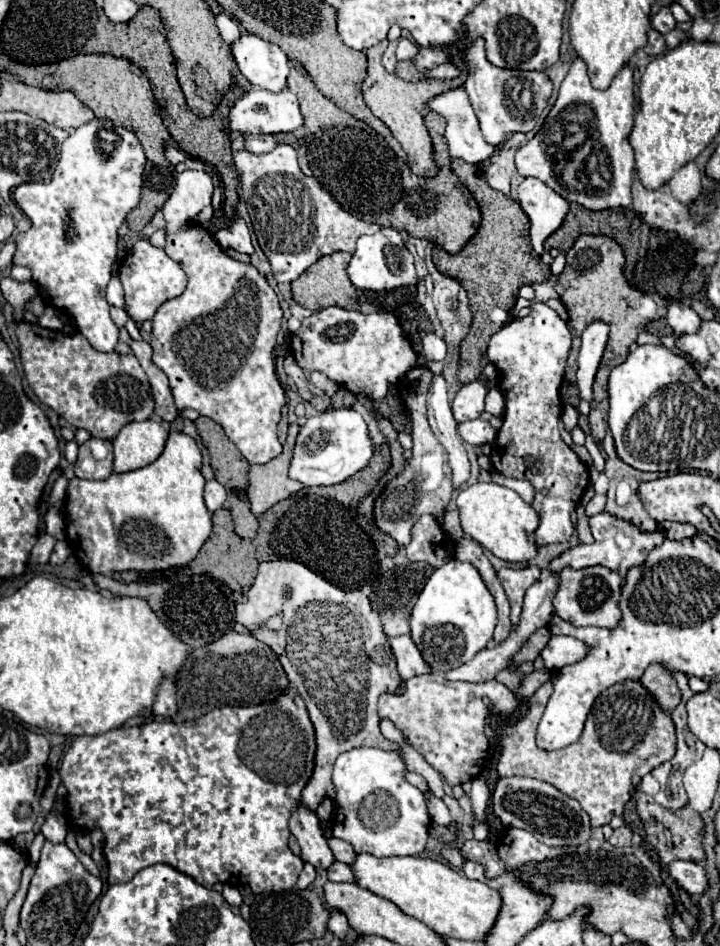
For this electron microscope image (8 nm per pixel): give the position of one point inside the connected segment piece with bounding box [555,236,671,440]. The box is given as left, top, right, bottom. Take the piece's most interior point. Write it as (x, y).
(592, 287)

